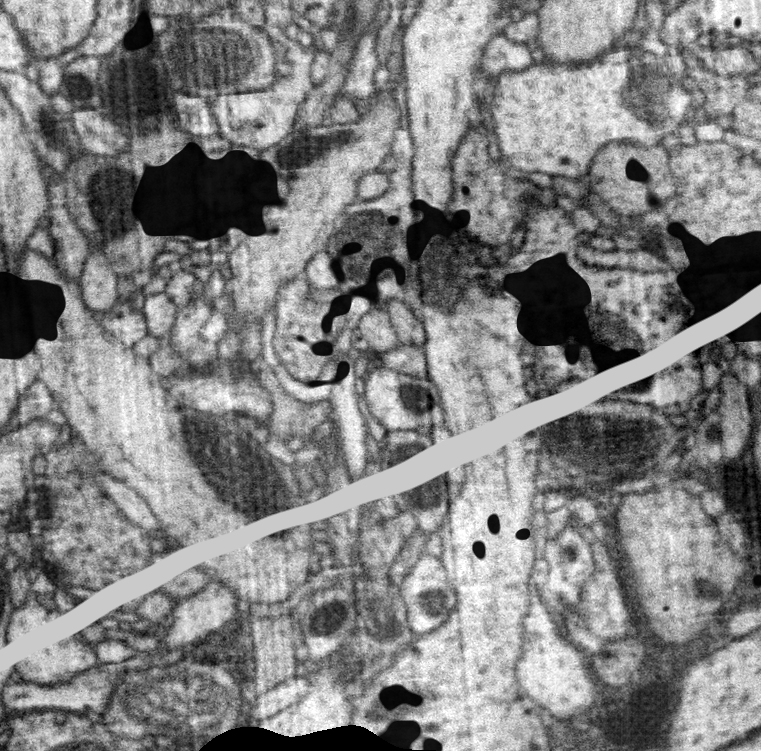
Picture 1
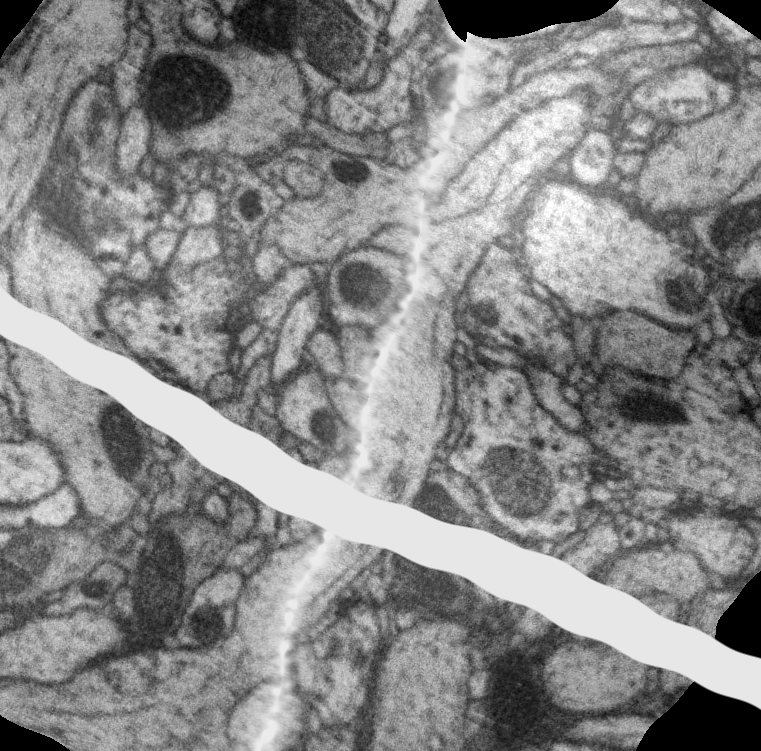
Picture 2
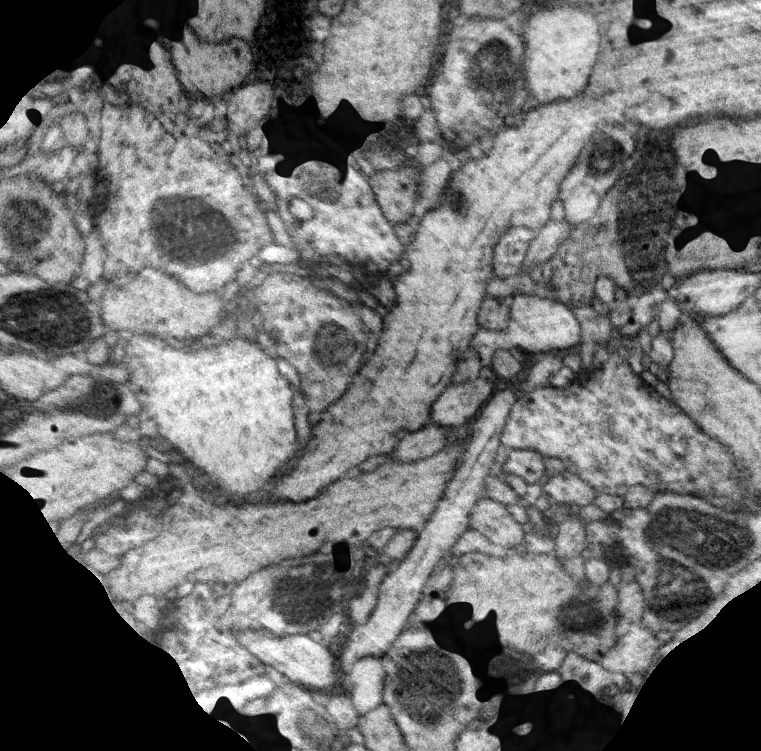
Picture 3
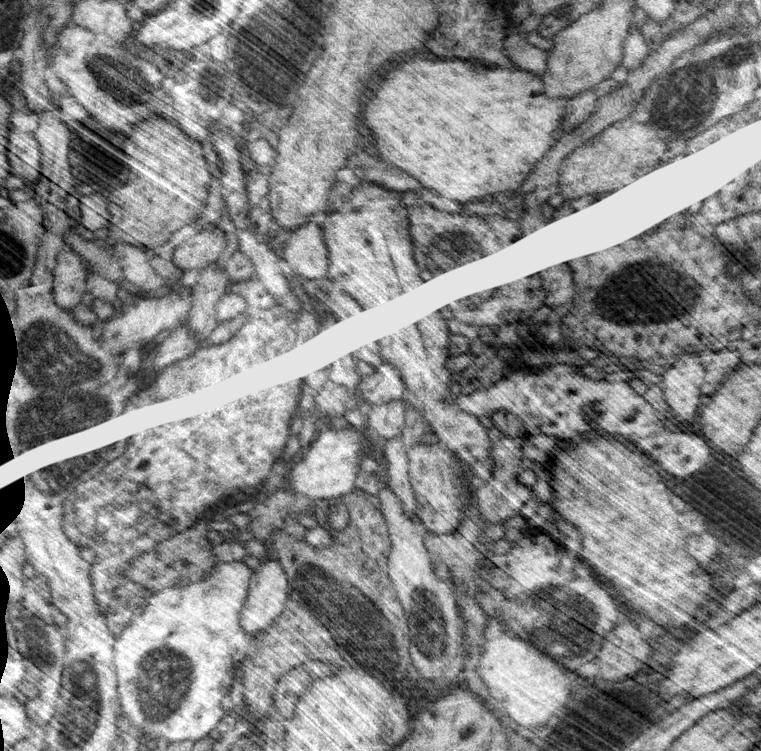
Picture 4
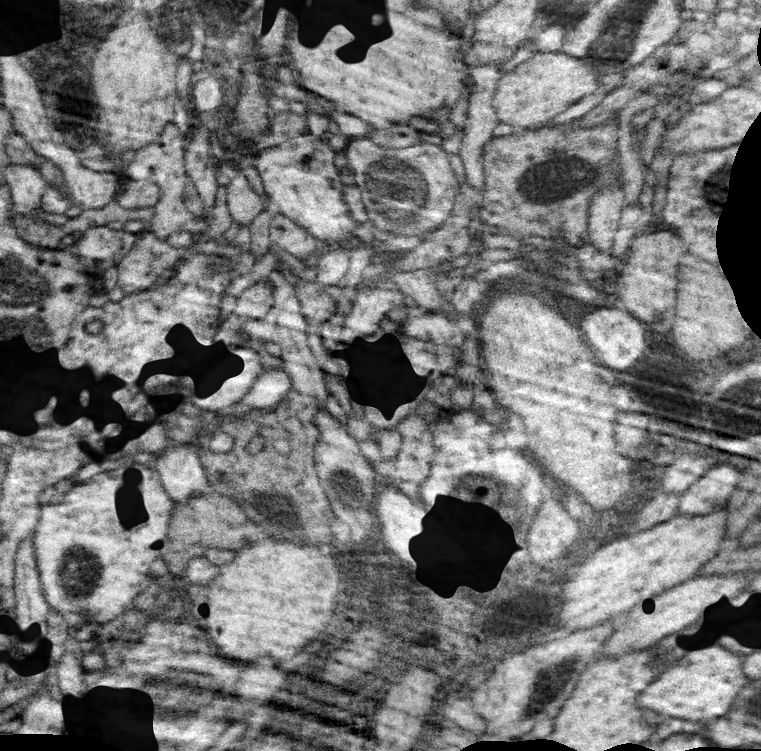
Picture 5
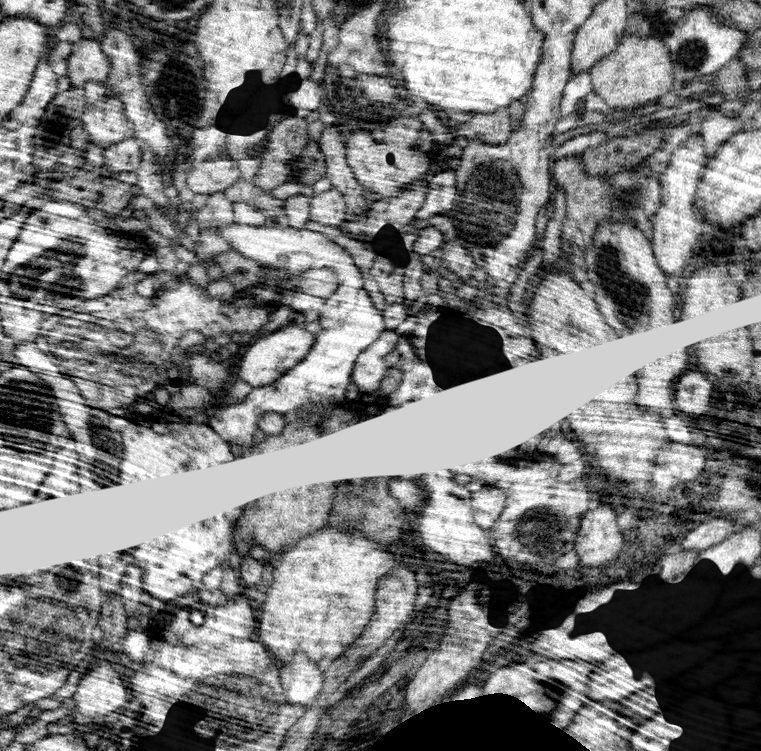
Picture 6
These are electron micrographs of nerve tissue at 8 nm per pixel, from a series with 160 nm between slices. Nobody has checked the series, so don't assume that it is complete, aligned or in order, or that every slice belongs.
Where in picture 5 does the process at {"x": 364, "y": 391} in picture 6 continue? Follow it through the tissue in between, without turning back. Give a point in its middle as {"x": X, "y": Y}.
{"x": 370, "y": 305}

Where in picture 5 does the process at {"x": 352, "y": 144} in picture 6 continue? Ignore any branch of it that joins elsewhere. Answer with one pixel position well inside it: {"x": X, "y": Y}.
{"x": 303, "y": 180}

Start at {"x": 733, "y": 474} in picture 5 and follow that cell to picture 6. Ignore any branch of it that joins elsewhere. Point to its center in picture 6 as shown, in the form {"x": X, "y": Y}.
{"x": 739, "y": 553}

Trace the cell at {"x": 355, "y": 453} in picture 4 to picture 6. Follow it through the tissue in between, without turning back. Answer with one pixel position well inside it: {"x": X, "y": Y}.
{"x": 270, "y": 357}

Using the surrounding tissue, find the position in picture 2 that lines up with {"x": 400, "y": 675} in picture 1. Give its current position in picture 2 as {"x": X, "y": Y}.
{"x": 134, "y": 672}

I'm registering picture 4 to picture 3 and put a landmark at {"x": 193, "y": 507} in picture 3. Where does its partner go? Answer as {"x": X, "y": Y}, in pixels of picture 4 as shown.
{"x": 430, "y": 40}

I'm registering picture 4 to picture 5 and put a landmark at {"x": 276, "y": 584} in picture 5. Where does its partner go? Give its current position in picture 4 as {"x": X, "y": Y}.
{"x": 347, "y": 695}

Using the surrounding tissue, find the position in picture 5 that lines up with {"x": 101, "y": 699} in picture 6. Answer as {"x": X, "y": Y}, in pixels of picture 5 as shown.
{"x": 36, "y": 706}

